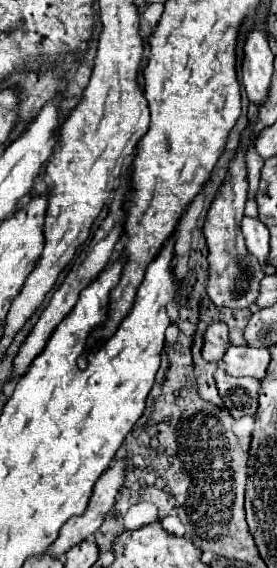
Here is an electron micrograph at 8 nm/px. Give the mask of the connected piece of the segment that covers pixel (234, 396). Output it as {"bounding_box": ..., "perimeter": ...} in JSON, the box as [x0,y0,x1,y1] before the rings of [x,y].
{"bounding_box":[215,369,261,419],"perimeter":[[[217,369],[215,381],[217,381],[219,395],[221,395],[225,407],[229,409],[231,417],[241,419],[241,417],[257,413],[257,407],[259,407],[257,395],[259,395],[259,385],[261,385],[259,379],[231,377],[223,369]]]}

